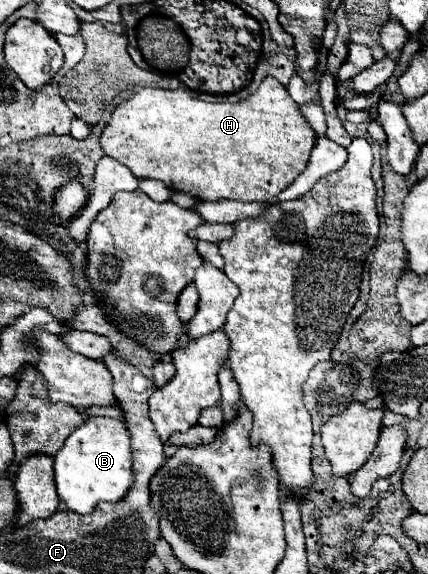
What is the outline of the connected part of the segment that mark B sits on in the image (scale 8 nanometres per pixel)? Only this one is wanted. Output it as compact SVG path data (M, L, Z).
M93 416L75 428L65 440L63 448L53 458L55 488L59 500L77 512L89 514L97 502L117 502L133 486L133 460L131 460L131 438L125 430L123 420Z

